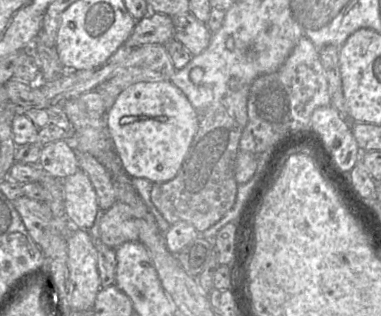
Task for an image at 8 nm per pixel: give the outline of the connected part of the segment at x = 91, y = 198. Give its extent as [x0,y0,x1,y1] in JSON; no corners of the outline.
[61,170,103,230]

